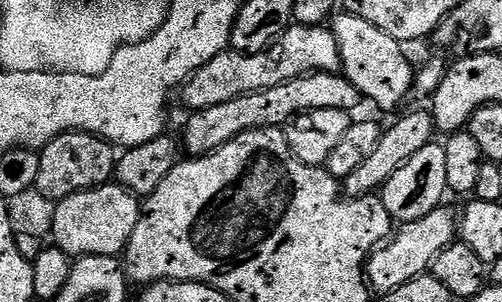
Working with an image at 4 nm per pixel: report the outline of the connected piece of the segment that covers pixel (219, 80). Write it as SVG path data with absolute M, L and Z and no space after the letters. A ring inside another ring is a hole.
M293 23L272 45L258 54L242 54L231 50L219 52L210 58L210 62L206 62L206 66L184 81L182 93L188 110L197 112L210 106L222 106L222 102L230 102L252 92L282 86L309 72L340 71L340 51L331 27Z

